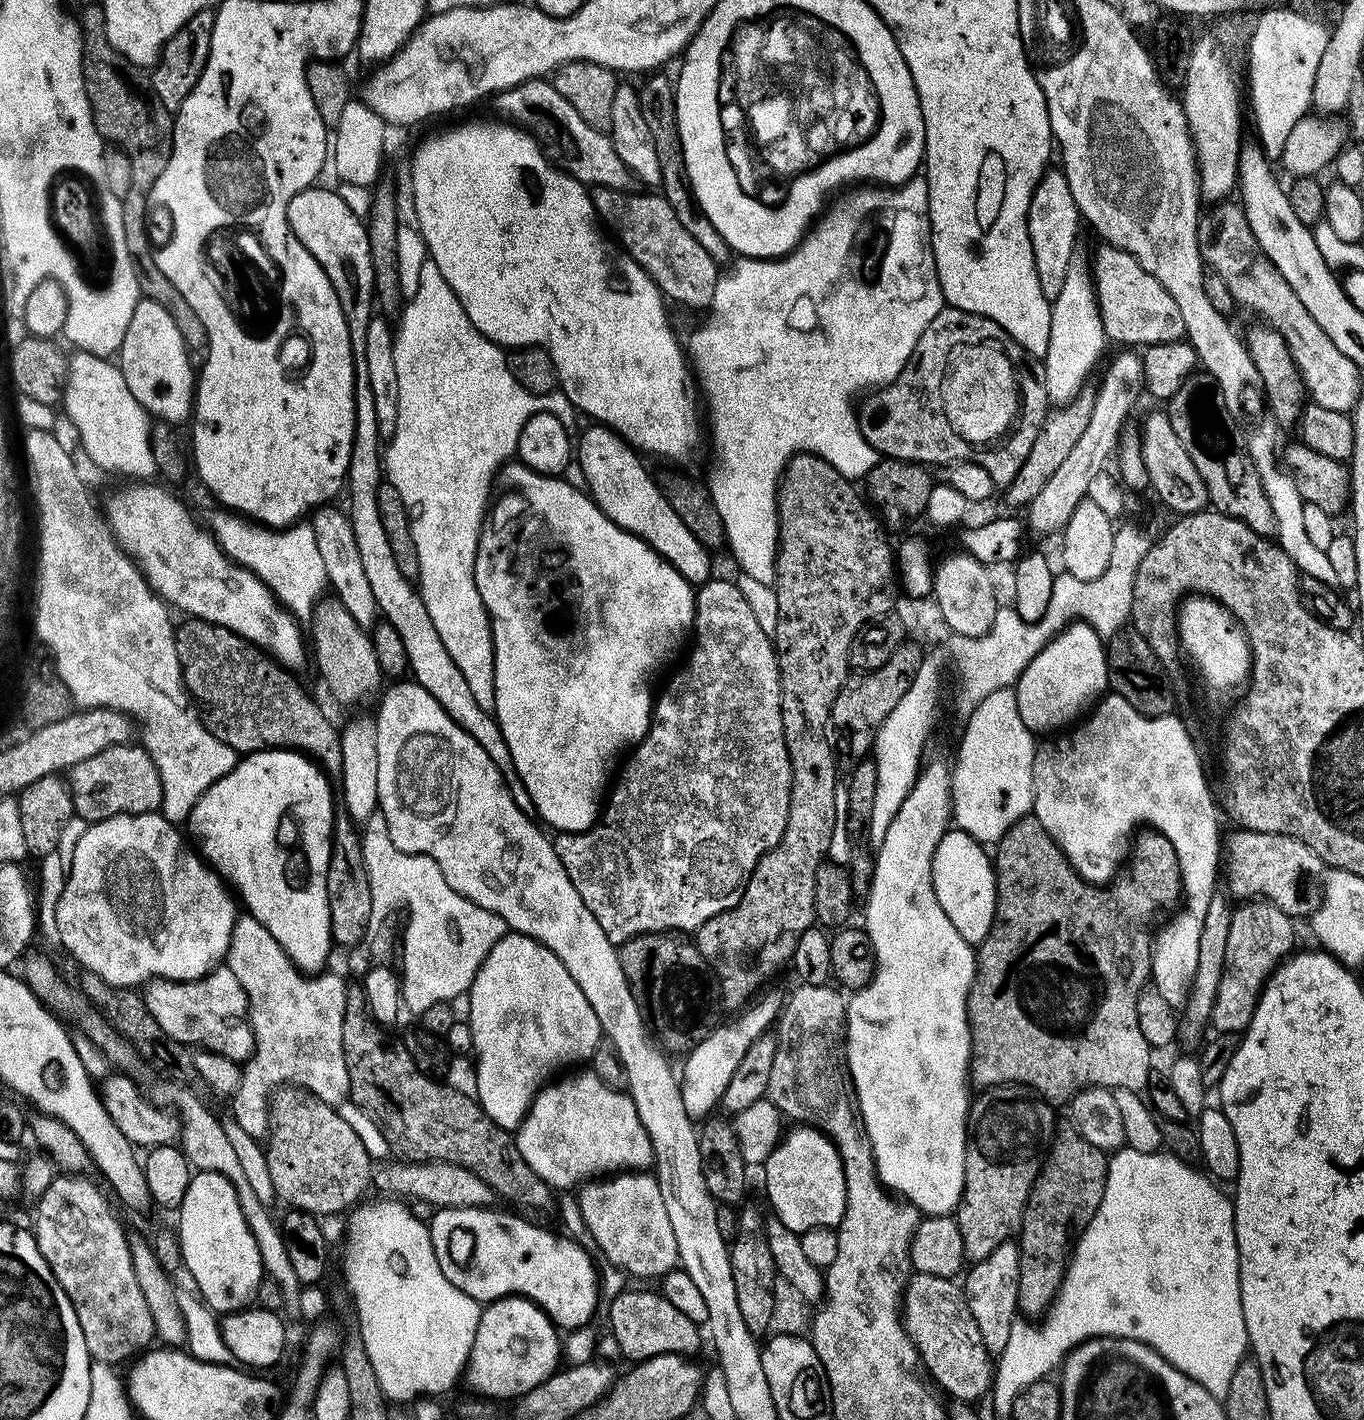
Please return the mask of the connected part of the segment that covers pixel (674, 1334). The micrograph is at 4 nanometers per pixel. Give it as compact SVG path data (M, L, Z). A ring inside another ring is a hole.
M625 1290L609 1301L608 1318L612 1334L623 1354L632 1362L646 1360L663 1352L694 1354L692 1352L700 1346L702 1332L693 1321L695 1319L689 1313L678 1310L666 1296L658 1294Z

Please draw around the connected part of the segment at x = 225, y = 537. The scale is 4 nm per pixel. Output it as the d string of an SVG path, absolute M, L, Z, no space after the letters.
M228 510L217 513L216 517L209 518L207 527L228 558L235 564L249 568L262 583L267 584L269 591L292 616L311 617L329 587L328 575L322 564L322 554L318 551L318 542L314 542L311 523L297 522L277 530L265 528Z

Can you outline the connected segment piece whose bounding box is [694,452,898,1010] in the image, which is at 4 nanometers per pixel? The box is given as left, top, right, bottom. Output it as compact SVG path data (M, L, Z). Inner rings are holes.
M801 452L800 455L792 457L788 465L784 468L784 475L780 477L780 486L776 490L776 513L780 523L780 538L776 542L776 632L774 631L774 643L776 646L776 661L780 667L780 709L782 710L782 730L784 731L784 741L788 757L792 763L792 781L790 782L790 806L788 807L788 817L786 818L786 830L782 838L771 848L758 862L758 866L752 872L750 882L742 894L742 898L730 910L718 914L714 918L707 920L701 928L695 929L694 943L696 949L702 954L704 961L711 966L716 974L720 986L722 1004L725 1009L736 1008L740 1010L745 1007L765 987L764 980L768 980L780 967L787 965L794 954L794 946L798 946L798 938L808 928L813 927L815 916L815 872L821 863L829 855L828 847L832 844L832 835L836 832L836 763L838 757L834 751L833 741L830 739L830 721L832 718L832 707L842 690L845 680L850 675L850 646L860 635L862 629L881 618L889 615L896 604L896 592L898 596L898 568L894 563L893 549L888 549L888 544L879 536L872 532L868 523L872 516L868 513L866 505L860 501L860 496L856 493L857 485L848 480L830 462L818 458L809 452Z

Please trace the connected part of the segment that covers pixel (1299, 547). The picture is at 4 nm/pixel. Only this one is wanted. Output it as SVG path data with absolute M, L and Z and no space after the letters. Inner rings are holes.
M1256 428L1252 432L1252 436L1256 441L1251 441L1248 444L1248 452L1252 456L1254 466L1262 478L1266 498L1270 498L1270 510L1274 510L1275 539L1278 541L1280 549L1296 563L1297 569L1303 575L1318 578L1318 582L1322 582L1325 586L1335 585L1334 571L1333 567L1330 566L1327 552L1318 550L1305 533L1304 499L1298 494L1298 488L1294 486L1292 477L1287 475L1285 469L1278 463L1278 452L1276 456L1276 448L1271 444L1271 434L1264 428ZM1276 460L1278 465L1276 465Z

